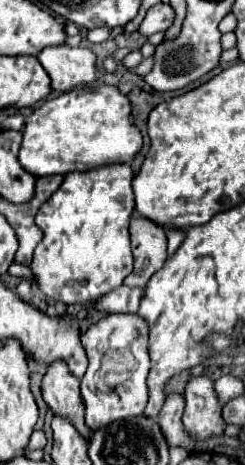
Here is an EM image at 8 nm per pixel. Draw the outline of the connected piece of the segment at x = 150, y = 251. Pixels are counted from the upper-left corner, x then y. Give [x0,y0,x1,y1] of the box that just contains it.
[125,211,167,287]

